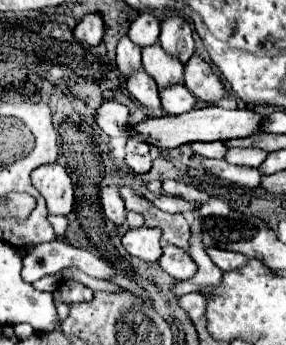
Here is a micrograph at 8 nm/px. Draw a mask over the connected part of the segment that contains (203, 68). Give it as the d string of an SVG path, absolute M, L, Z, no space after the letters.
M192 55L192 59L186 61L184 85L194 97L202 101L218 101L224 95L222 81L216 75L212 75L210 65L200 55Z

